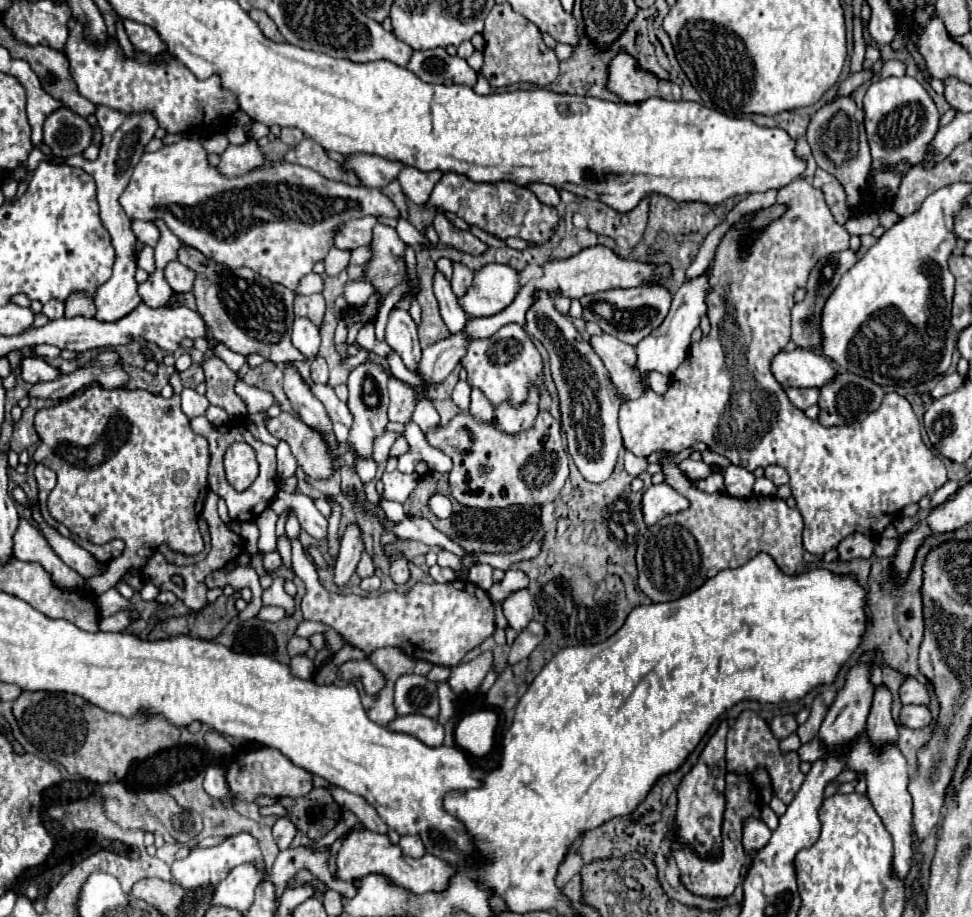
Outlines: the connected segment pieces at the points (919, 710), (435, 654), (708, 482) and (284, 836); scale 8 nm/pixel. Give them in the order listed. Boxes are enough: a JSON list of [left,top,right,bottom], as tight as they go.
[[900,705,932,729],[290,539,496,667],[692,473,726,493],[272,817,296,849]]

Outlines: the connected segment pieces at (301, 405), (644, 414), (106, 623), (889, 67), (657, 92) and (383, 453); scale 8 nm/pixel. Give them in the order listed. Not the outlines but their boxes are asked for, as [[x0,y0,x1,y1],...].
[[284,363,338,451],[620,179,948,557],[98,611,130,631],[880,61,906,77],[606,51,680,103],[372,433,396,463]]

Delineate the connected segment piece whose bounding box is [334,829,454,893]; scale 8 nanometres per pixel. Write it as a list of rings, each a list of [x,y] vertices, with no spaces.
[[[352,829],[336,857],[336,877],[340,881],[350,881],[356,877],[364,877],[368,873],[380,873],[386,875],[392,883],[402,885],[404,889],[412,893],[428,893],[428,891],[442,891],[448,885],[448,879],[454,875],[452,865],[446,861],[434,857],[434,855],[424,855],[420,859],[406,857],[400,849],[400,845],[394,845],[388,835],[374,833],[370,829]]]

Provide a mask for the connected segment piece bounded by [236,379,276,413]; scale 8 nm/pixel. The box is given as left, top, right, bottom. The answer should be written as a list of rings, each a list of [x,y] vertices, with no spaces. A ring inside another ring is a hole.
[[[242,379],[236,381],[236,393],[244,399],[244,403],[248,405],[248,411],[250,411],[250,413],[268,409],[272,403],[276,403],[274,397],[272,397],[268,391],[260,389],[260,387],[250,387],[250,385],[246,385]]]

